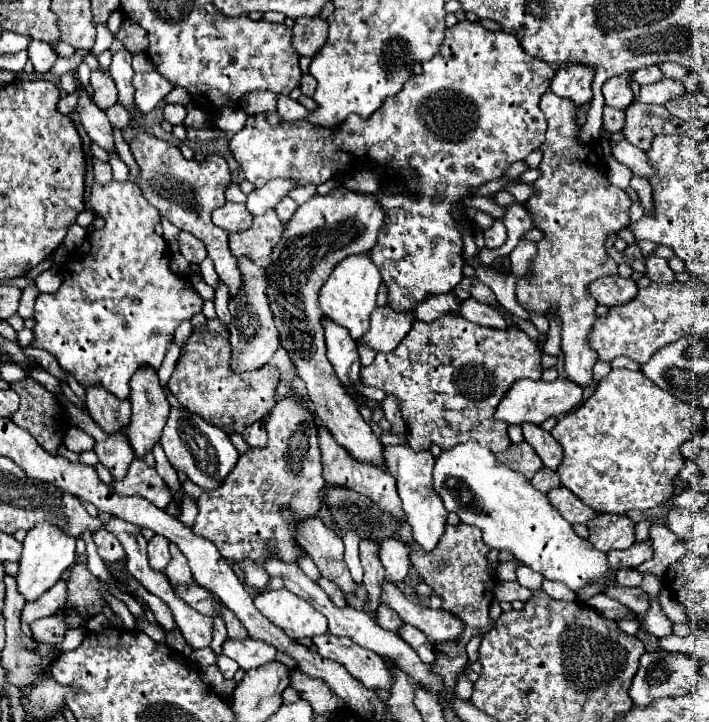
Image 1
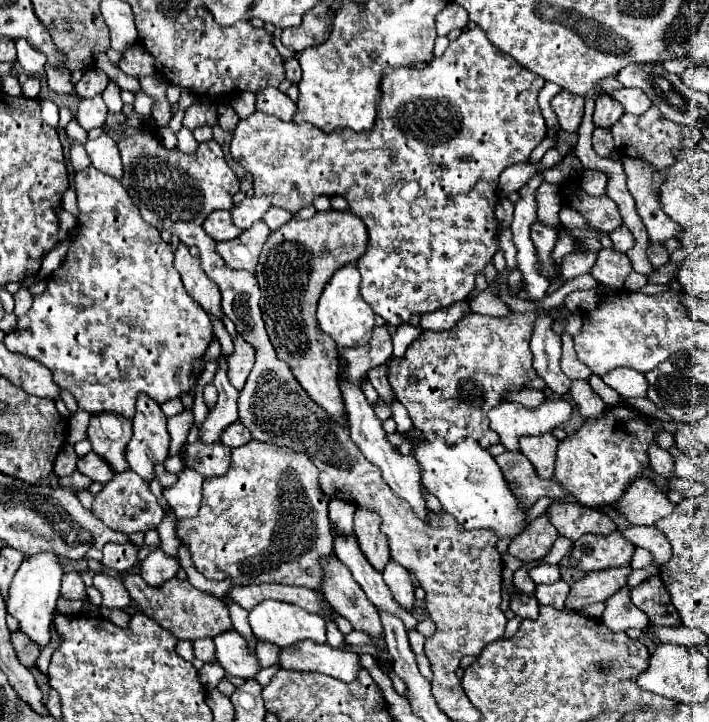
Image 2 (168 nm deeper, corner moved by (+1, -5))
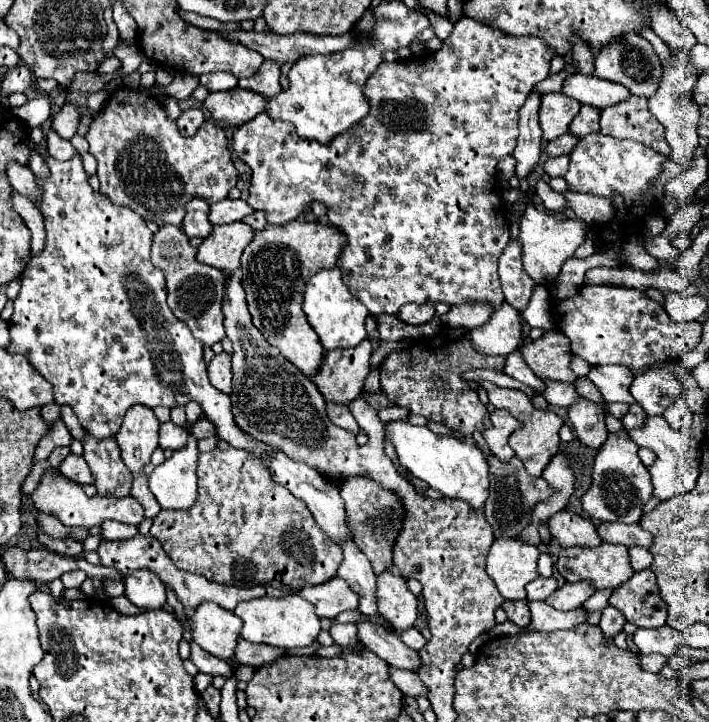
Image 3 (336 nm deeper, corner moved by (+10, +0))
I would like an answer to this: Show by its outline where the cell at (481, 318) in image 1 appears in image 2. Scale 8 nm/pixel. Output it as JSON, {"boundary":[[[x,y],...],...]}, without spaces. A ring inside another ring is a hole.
{"boundary":[[[466,300],[458,302],[458,304],[452,304],[450,308],[440,308],[436,312],[430,312],[426,316],[422,316],[420,320],[420,326],[422,330],[434,330],[434,332],[440,332],[440,330],[450,330],[454,328],[454,324],[468,316],[472,310],[470,310],[470,304]]]}

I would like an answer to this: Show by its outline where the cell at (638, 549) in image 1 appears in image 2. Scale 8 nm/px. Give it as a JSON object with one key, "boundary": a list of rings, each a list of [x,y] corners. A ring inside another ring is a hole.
{"boundary":[[[632,566],[620,568],[606,568],[606,570],[592,570],[584,578],[580,578],[568,598],[570,610],[582,610],[594,602],[606,602],[618,588],[622,588],[632,574]]]}

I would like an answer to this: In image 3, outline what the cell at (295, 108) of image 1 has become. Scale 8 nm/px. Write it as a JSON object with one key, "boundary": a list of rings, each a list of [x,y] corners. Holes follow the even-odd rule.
{"boundary":[[[265,59],[261,69],[253,77],[239,79],[239,87],[245,87],[249,91],[257,91],[257,93],[265,95],[267,99],[273,99],[281,91],[279,77],[281,77],[279,65],[273,63],[271,59]]]}

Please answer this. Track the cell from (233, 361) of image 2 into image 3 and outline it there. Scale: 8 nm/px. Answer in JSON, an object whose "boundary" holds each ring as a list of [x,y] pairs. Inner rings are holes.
{"boundary":[[[227,353],[215,355],[207,365],[209,383],[223,393],[231,393],[231,357]]]}

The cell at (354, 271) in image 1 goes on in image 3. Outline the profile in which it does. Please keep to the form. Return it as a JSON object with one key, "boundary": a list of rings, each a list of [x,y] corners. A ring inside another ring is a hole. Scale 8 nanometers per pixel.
{"boundary":[[[339,267],[325,269],[325,271],[319,271],[317,275],[313,275],[313,279],[307,283],[307,289],[303,295],[303,311],[307,315],[309,325],[319,335],[319,341],[325,347],[325,351],[341,349],[341,347],[355,347],[367,337],[365,317],[369,315],[369,311],[345,287]]]}

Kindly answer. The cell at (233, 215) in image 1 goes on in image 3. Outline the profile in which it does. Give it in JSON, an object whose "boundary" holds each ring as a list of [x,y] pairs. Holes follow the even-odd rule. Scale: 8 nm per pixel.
{"boundary":[[[191,199],[185,205],[185,219],[181,223],[181,231],[187,237],[205,237],[209,231],[213,231],[213,225],[207,219],[209,215],[209,203],[201,199]]]}

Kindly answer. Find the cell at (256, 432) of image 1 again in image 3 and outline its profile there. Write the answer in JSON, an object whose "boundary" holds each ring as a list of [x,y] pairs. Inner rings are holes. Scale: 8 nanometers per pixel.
{"boundary":[[[197,419],[193,423],[193,427],[189,427],[189,433],[195,437],[195,439],[205,439],[209,435],[215,435],[213,431],[213,425],[207,421],[207,419]]]}

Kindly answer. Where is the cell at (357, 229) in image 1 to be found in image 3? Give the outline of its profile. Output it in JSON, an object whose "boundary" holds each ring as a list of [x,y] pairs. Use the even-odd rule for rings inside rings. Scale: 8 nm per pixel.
{"boundary":[[[295,219],[285,225],[267,225],[263,231],[255,233],[241,257],[241,283],[247,295],[253,325],[307,377],[317,373],[325,349],[301,309],[305,285],[317,271],[337,265],[341,247],[345,247],[345,237],[341,233],[323,223]]]}

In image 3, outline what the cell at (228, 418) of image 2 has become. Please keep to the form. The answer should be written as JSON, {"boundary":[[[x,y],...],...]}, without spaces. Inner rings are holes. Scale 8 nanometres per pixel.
{"boundary":[[[189,435],[185,449],[175,451],[149,475],[149,489],[163,509],[187,509],[197,497],[197,441]]]}

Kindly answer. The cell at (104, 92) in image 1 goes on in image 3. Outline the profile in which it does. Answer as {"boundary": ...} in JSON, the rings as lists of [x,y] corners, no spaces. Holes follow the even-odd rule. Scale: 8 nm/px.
{"boundary":[[[65,105],[51,119],[53,131],[63,139],[71,139],[77,133],[77,125],[79,125],[79,111],[73,105]]]}

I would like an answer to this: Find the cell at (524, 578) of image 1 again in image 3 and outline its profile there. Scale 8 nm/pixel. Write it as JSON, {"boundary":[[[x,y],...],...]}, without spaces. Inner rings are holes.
{"boundary":[[[549,553],[539,555],[539,575],[541,577],[551,577],[553,575],[553,559]]]}

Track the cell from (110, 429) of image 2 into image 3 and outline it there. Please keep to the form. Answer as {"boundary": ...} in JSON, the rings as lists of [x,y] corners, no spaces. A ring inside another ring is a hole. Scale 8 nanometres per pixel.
{"boundary":[[[87,435],[85,447],[85,461],[95,477],[97,495],[113,495],[113,497],[127,497],[131,491],[133,475],[129,467],[121,461],[119,447],[115,439],[97,441],[91,435]]]}

